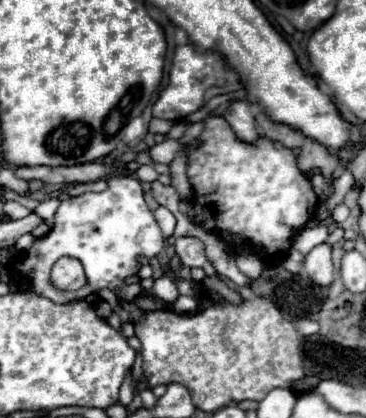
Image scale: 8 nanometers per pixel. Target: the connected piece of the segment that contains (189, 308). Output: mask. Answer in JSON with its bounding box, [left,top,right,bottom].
[172,296,198,314]

